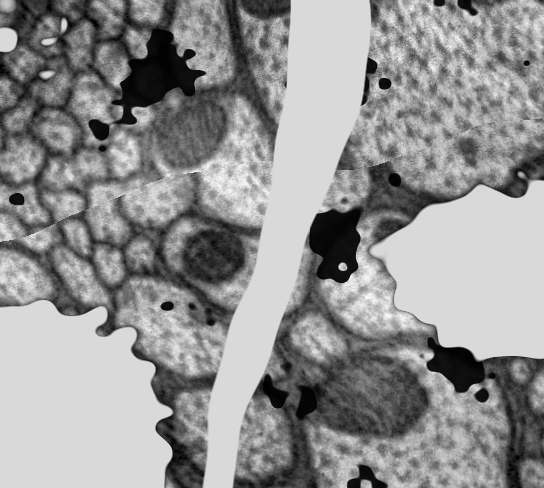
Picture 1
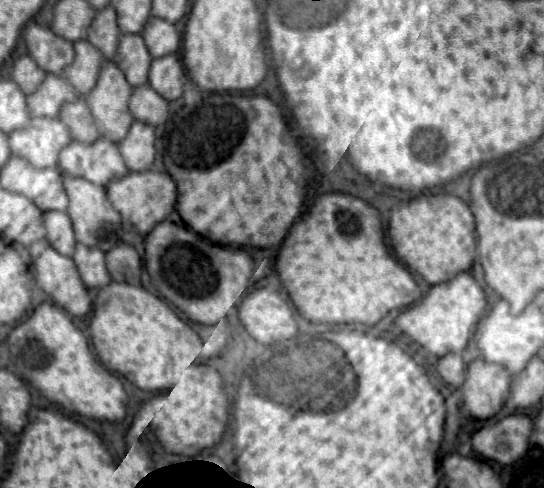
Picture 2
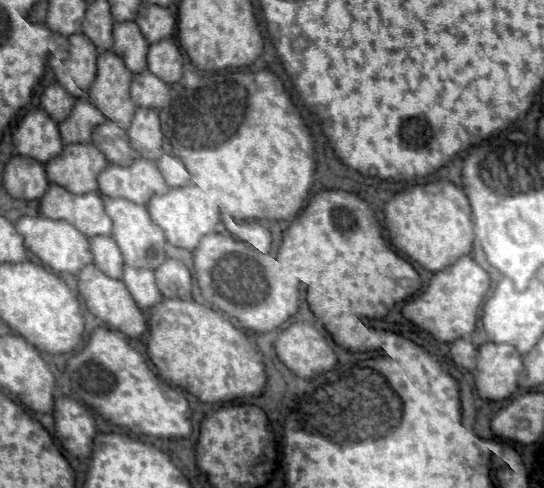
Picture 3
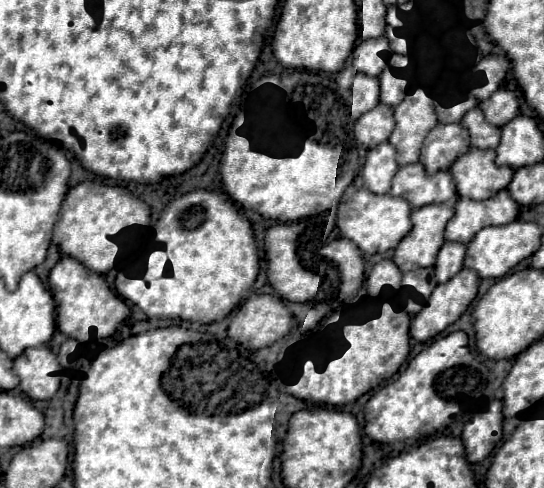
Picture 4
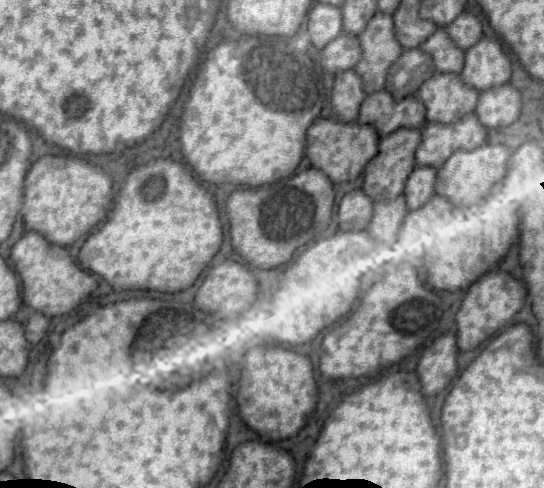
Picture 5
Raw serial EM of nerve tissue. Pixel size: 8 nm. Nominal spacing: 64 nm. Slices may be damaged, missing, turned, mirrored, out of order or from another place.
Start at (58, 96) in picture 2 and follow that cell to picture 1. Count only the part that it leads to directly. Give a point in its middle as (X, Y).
(17, 121)

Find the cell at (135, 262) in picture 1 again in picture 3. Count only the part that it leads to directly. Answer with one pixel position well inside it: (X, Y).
(173, 279)

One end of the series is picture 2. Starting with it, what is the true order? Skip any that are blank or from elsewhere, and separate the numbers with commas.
2, 3, 5, 4, 1

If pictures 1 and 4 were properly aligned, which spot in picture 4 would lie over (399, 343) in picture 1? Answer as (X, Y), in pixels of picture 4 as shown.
(180, 327)

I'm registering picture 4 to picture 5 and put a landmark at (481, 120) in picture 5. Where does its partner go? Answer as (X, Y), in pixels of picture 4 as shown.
(512, 196)

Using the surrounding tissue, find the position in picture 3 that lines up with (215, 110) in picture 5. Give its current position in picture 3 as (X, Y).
(276, 143)

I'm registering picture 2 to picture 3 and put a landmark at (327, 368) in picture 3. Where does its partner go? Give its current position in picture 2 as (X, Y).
(286, 337)

